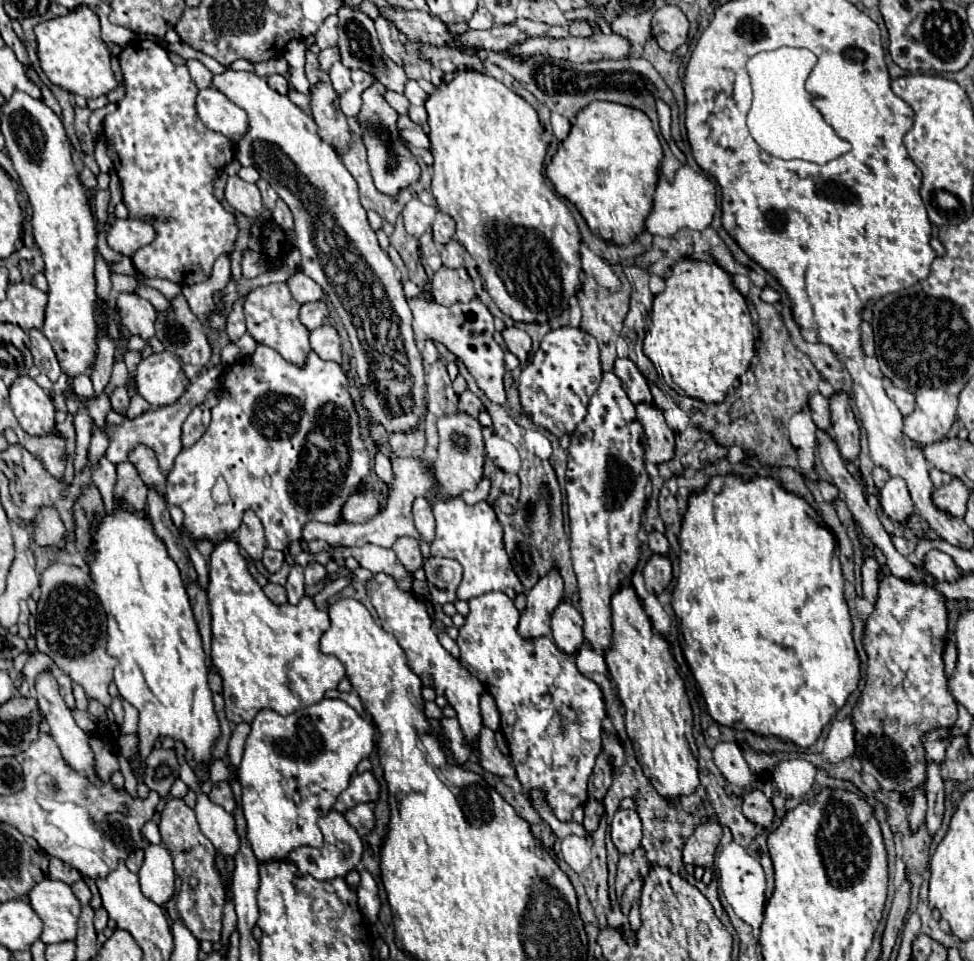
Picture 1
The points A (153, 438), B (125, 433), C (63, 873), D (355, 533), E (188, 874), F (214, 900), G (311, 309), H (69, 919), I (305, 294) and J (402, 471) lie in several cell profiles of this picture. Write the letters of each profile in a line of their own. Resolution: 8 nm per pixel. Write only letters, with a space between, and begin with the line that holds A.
A B
C
D J
E F
G
H
I

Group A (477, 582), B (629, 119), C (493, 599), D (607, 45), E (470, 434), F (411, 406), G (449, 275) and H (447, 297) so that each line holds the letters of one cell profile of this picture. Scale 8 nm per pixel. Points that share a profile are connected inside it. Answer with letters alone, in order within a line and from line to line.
A
B
C
D
E
F
G H

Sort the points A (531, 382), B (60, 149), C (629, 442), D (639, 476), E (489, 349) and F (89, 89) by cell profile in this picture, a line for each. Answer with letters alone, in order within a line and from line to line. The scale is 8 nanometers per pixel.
A
B
C D
E
F

